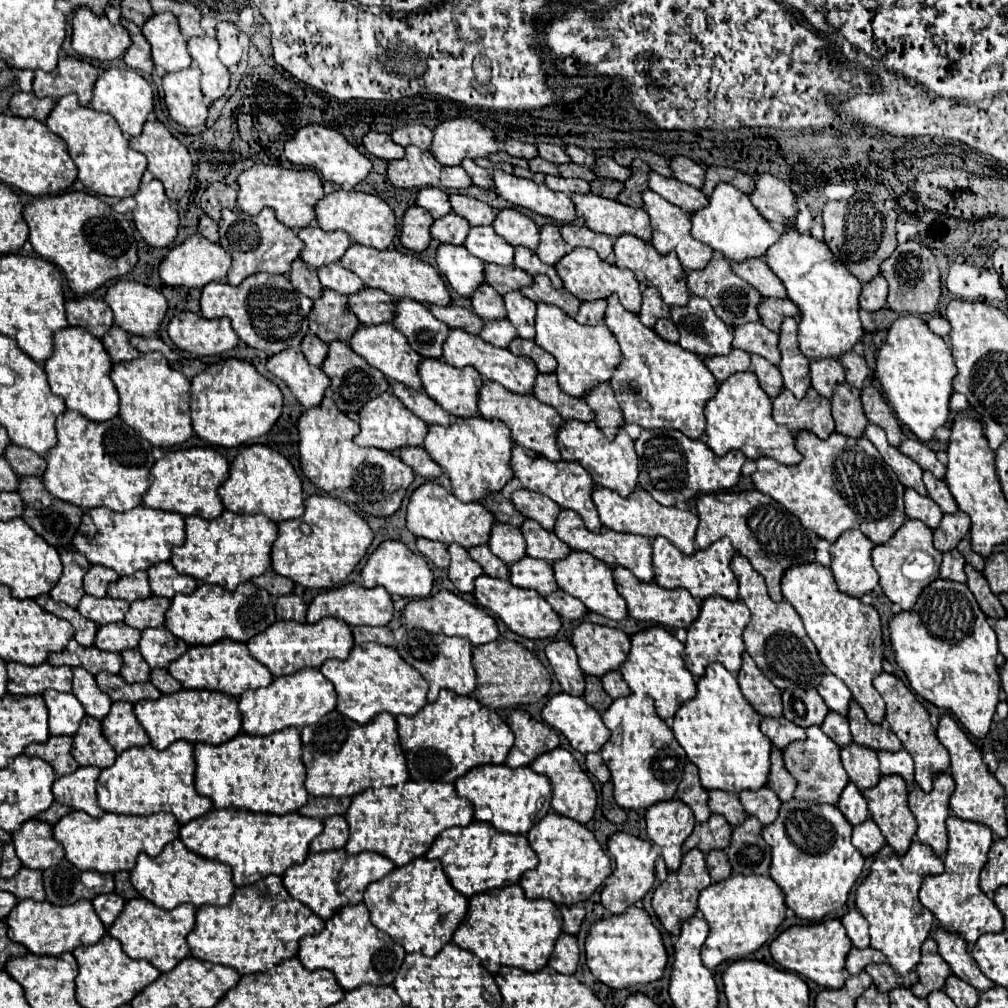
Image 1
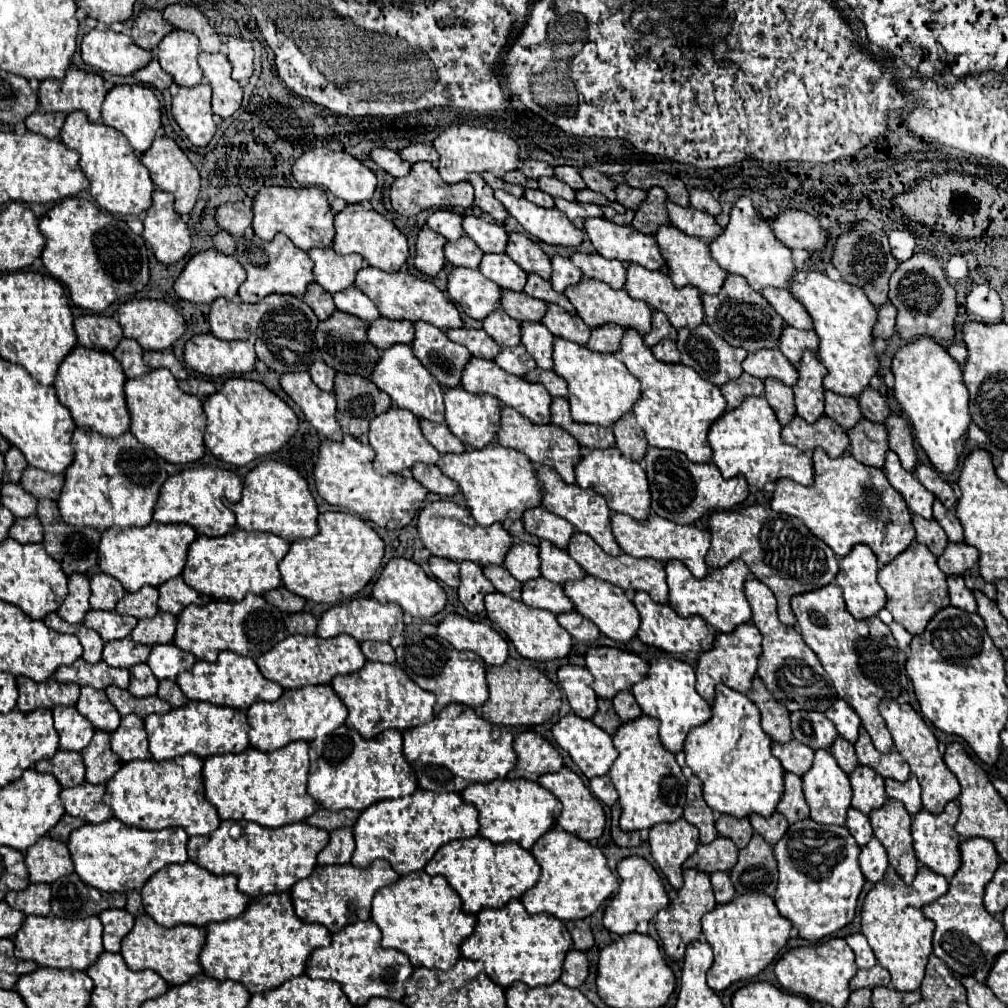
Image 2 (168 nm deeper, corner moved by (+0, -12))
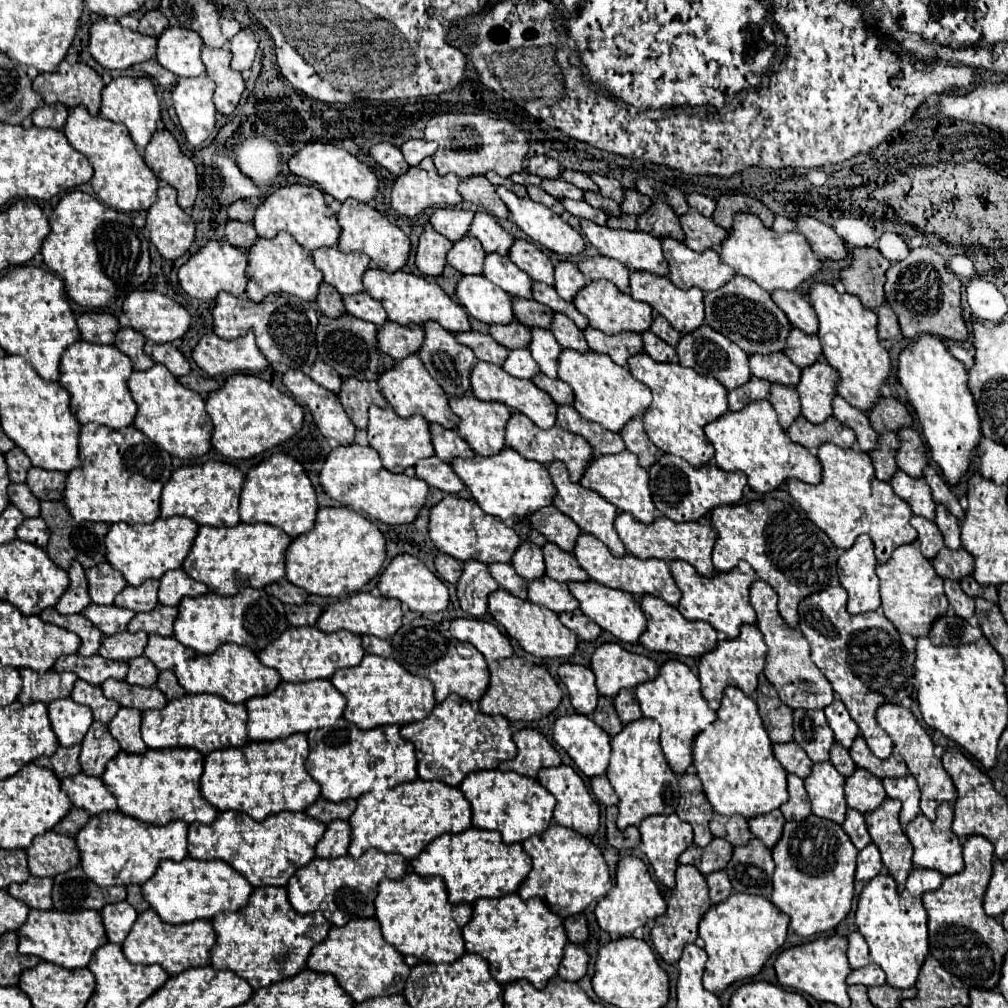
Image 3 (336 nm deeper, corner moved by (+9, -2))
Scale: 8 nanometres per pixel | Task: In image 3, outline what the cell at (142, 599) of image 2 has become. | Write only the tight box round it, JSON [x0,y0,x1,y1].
[115,580,159,612]

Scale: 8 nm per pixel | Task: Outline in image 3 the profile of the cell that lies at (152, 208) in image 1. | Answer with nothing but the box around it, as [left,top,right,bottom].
[145,186,195,260]

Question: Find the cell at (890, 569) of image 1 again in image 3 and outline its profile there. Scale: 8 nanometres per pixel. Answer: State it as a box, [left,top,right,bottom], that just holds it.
[877,542,947,636]

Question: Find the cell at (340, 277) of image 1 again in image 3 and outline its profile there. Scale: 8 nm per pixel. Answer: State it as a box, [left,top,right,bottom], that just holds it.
[343,292,387,326]

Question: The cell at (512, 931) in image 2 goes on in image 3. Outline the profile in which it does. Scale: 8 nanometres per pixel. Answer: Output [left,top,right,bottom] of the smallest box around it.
[463,894,567,988]

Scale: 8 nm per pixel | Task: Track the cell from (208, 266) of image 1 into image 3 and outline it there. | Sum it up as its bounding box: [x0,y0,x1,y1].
[177,240,247,300]

